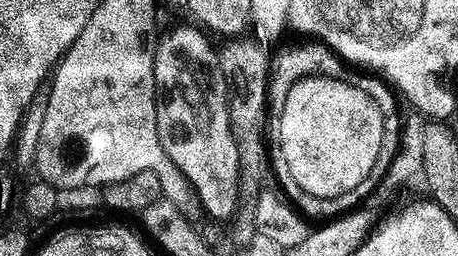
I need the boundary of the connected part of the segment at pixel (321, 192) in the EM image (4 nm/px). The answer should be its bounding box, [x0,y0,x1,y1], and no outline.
[278,77,386,197]

